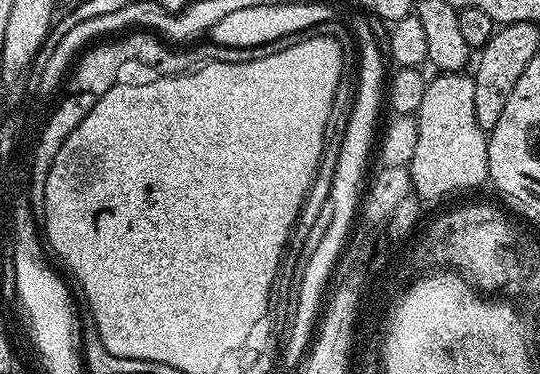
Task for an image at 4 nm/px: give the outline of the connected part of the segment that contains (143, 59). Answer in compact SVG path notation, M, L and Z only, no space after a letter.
M312 26L306 30L283 36L279 40L271 40L254 46L231 46L228 44L216 46L213 42L201 40L197 42L198 46L193 46L190 50L183 50L187 48L174 48L152 33L129 32L124 36L117 36L112 40L101 40L90 45L76 59L75 69L72 71L72 74L74 73L73 82L76 92L91 92L98 95L119 84L147 84L160 78L178 78L181 74L193 74L199 68L216 62L219 64L251 64L251 60L263 60L267 56L275 56L273 50L283 52L283 48L291 48L291 44L299 44L308 38L333 38L336 42L341 43L343 39L350 37L350 34L349 26L344 30L337 30L337 26Z

